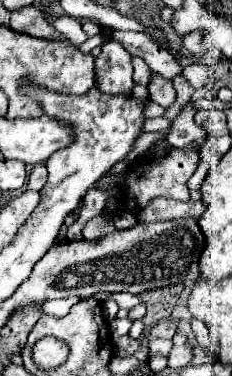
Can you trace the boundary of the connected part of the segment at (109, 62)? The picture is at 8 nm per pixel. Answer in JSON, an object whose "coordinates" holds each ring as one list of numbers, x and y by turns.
{"coordinates":[[109,39,101,47,101,55,95,59,95,75,99,89,107,93,131,93,133,87,133,57,119,43]]}

